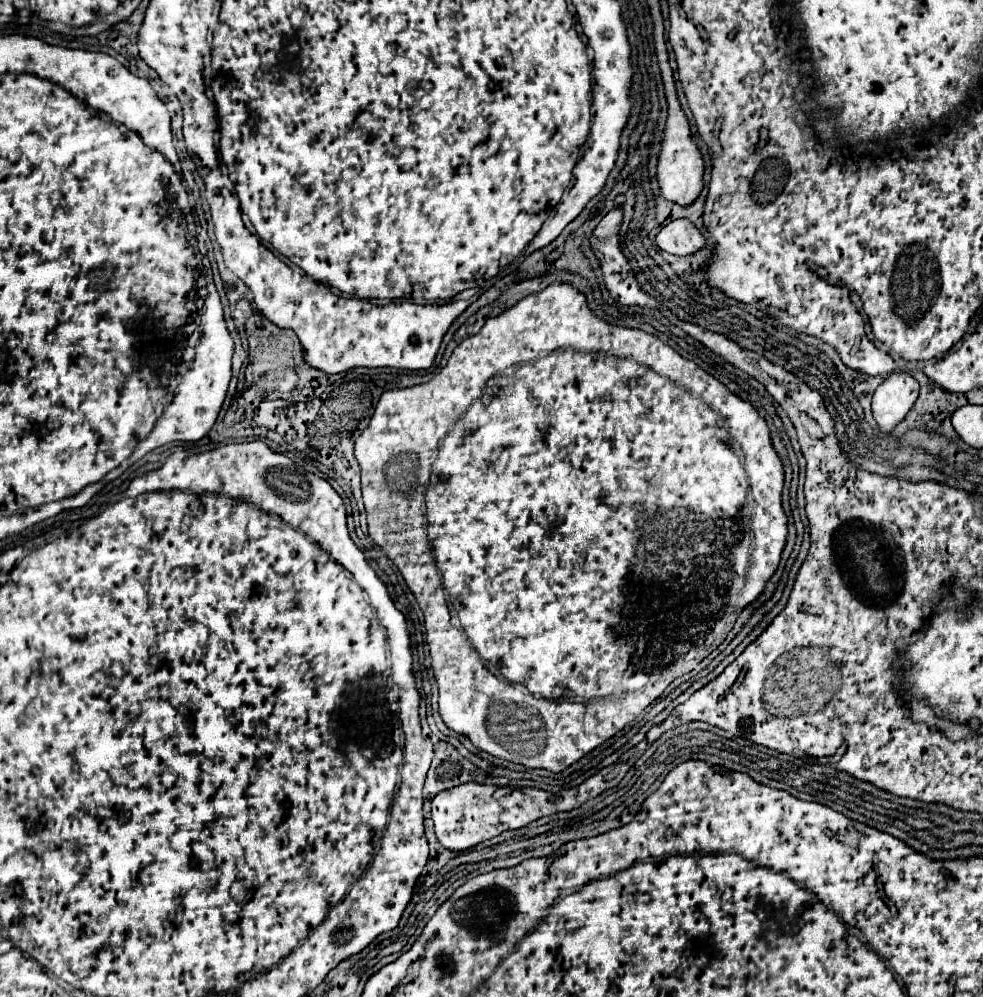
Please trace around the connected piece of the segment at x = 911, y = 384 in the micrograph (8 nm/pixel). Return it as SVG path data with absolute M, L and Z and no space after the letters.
M909 372L889 374L875 392L875 420L883 432L891 432L911 410L919 396L919 382Z

